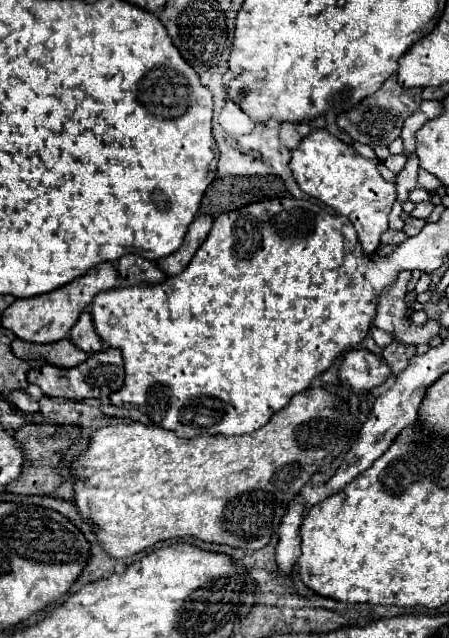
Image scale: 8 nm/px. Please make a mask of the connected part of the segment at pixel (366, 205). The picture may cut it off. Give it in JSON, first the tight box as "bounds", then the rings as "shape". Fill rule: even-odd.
{"bounds":[290,130,396,256],"shape":[[[312,130],[292,152],[290,160],[290,170],[300,190],[318,198],[336,210],[336,214],[346,216],[356,228],[362,252],[366,256],[374,254],[380,246],[380,234],[388,228],[388,214],[396,202],[396,186],[380,176],[376,164],[376,160],[360,156],[354,148],[326,130]]]}

